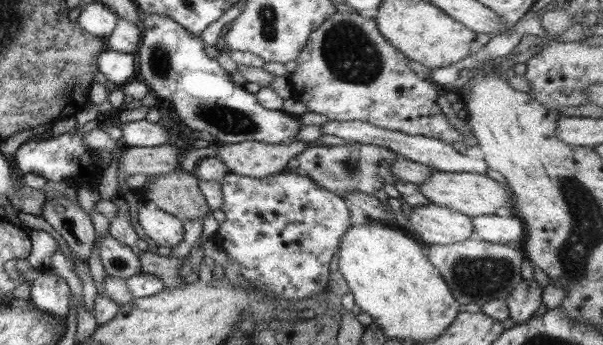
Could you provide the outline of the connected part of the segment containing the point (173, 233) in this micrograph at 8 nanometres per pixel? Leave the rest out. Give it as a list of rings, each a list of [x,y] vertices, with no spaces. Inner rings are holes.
[[[143,203],[139,207],[137,219],[147,237],[153,239],[158,246],[174,248],[183,241],[184,223],[166,211],[161,211],[159,208],[148,210]]]

